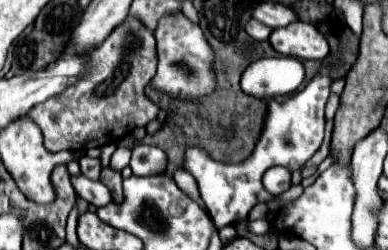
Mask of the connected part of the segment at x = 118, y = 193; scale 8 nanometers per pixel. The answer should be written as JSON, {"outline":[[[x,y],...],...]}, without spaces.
{"outline":[[[104,168],[102,170],[102,176],[100,180],[110,188],[112,196],[114,196],[114,202],[124,202],[124,192],[122,192],[122,176],[118,170],[112,170],[112,168]]]}

